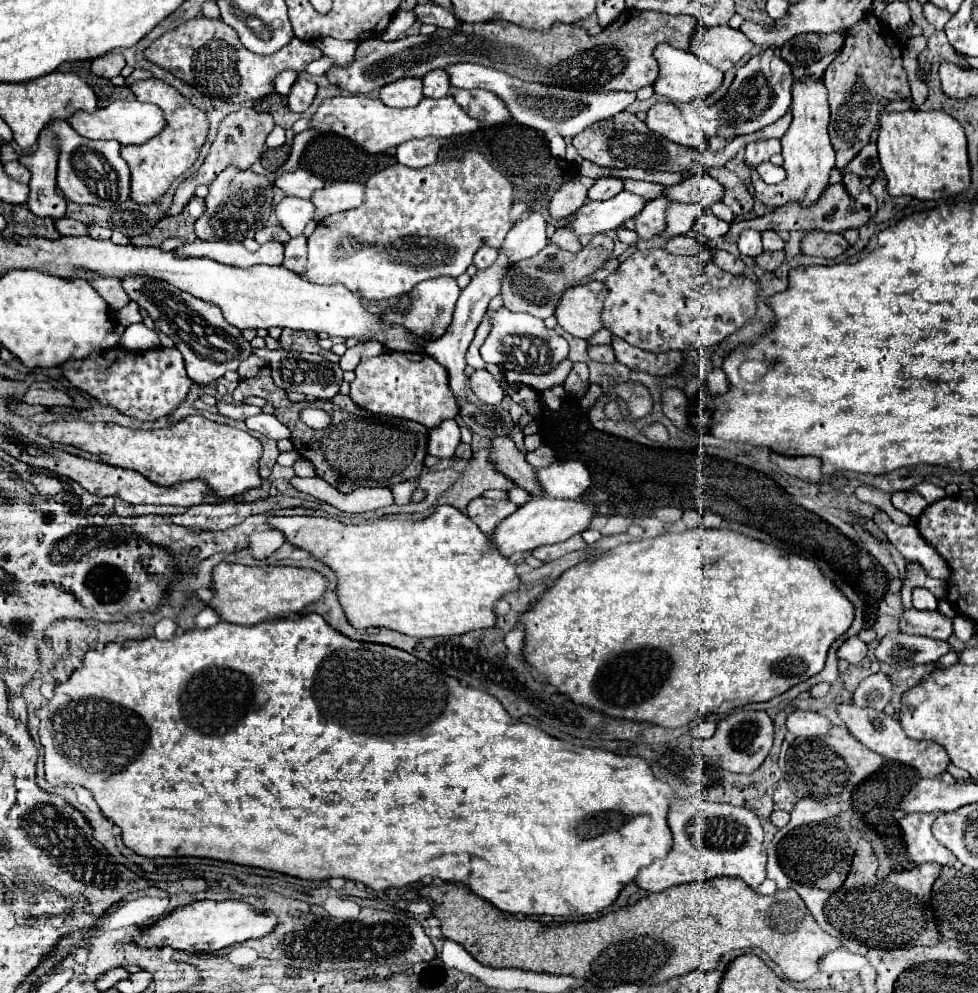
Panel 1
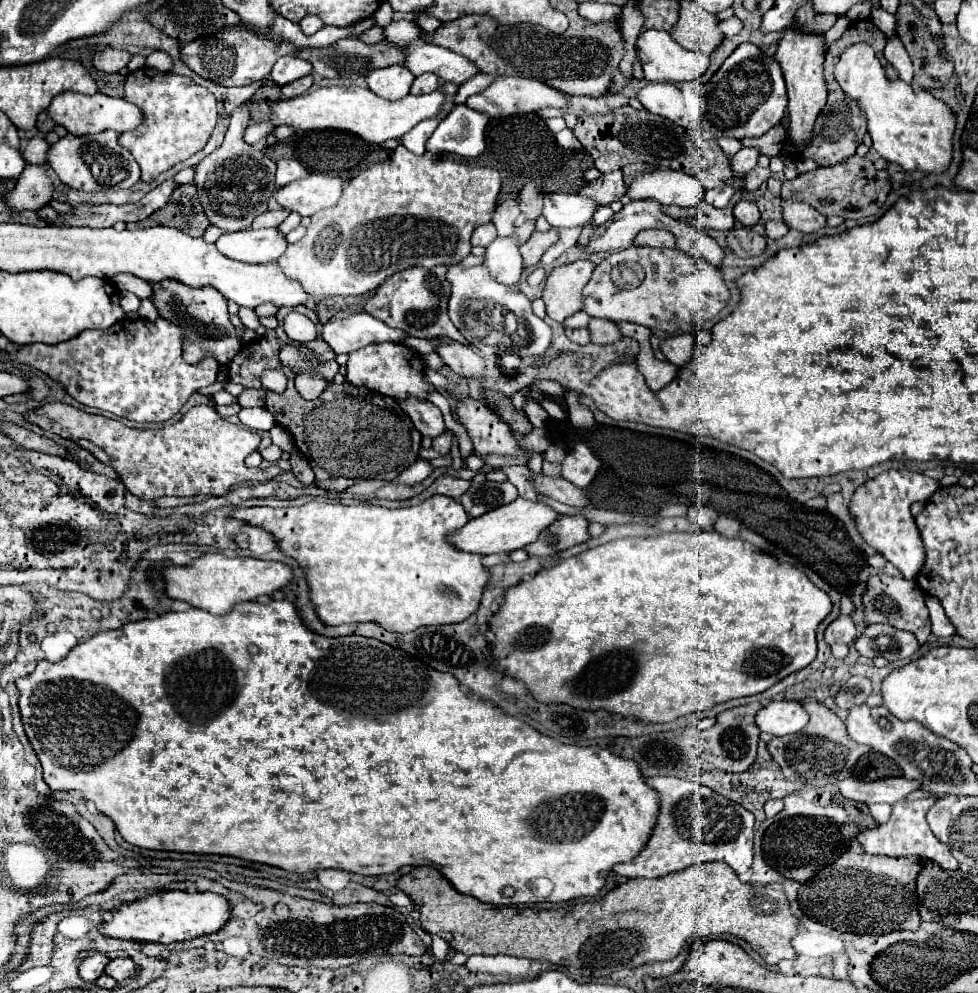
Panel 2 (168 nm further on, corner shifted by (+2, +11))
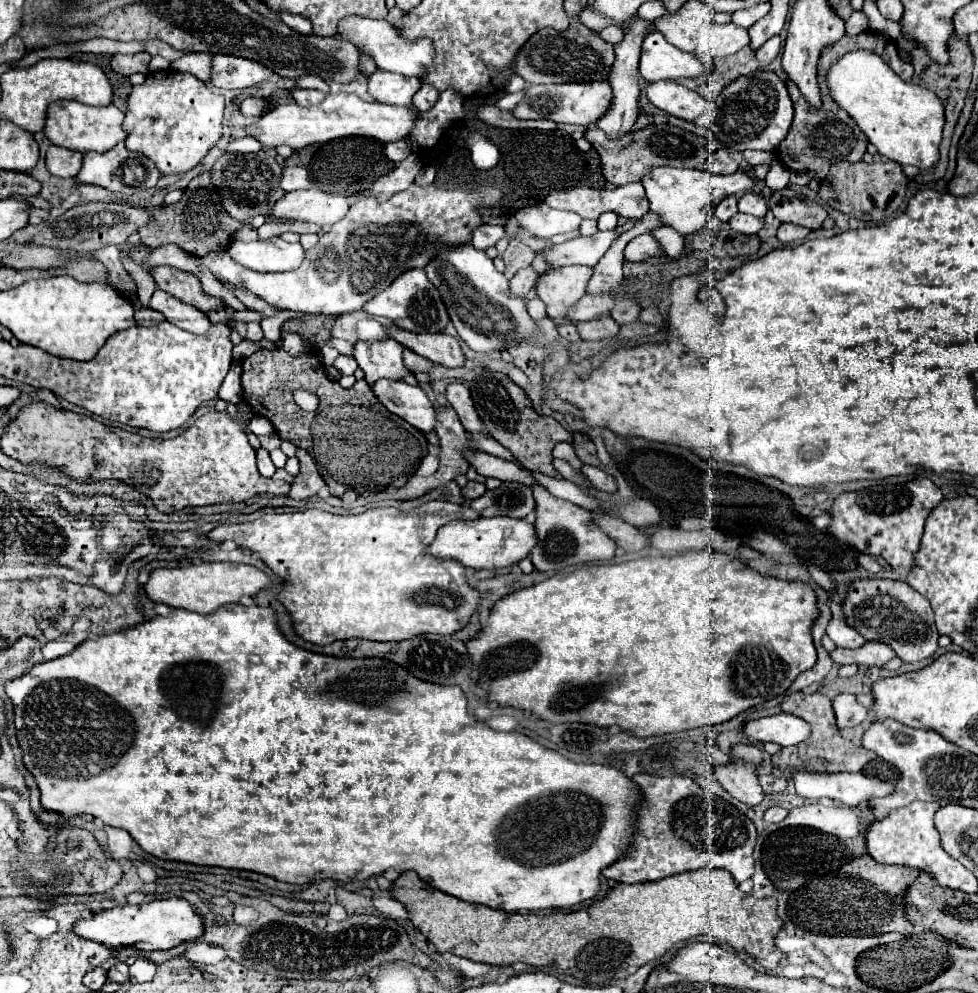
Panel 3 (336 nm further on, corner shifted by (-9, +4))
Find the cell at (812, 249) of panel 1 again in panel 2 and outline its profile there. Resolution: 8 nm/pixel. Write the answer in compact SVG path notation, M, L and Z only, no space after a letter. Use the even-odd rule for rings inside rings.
M781 201L783 221L797 231L813 233L825 227L825 217L819 215L811 205L803 205L801 201Z

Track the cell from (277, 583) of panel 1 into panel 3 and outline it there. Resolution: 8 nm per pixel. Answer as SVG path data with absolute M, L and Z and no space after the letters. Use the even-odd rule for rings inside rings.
M204 562L198 566L182 568L158 568L150 574L144 590L150 600L168 604L172 608L184 608L198 614L212 614L222 606L240 602L242 596L256 596L266 586L270 586L270 576L248 564L234 562Z

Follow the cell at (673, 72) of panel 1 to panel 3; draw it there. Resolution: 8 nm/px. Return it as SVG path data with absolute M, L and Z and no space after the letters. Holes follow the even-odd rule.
M650 32L644 38L640 74L646 82L698 78L710 70L712 66L706 68L698 56L678 50L660 32Z

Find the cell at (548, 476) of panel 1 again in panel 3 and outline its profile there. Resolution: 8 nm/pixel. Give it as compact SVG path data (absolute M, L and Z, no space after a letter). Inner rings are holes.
M584 464L582 466L582 474L590 480L590 484L598 490L604 490L604 492L614 492L616 490L616 482L610 474L606 474L602 468L598 466L590 466L590 464Z

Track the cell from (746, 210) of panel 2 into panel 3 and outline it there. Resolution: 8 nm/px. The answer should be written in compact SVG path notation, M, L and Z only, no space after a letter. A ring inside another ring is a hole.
M746 194L738 200L738 210L742 214L750 214L750 216L756 216L756 218L764 218L766 216L766 202L764 198L756 196L756 194Z

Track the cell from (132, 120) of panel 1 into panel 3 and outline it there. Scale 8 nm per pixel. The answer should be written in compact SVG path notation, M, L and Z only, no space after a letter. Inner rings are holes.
M62 100L62 102L50 104L48 114L46 114L44 134L52 144L66 146L70 150L108 152L110 148L114 148L114 144L118 144L120 140L126 140L128 136L128 132L122 128L122 122L124 122L124 112L120 112L114 104L86 106L74 100Z

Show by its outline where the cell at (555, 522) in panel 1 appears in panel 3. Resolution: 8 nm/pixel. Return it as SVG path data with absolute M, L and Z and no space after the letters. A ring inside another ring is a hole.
M478 518L474 522L454 522L438 530L434 542L426 552L436 558L454 558L468 568L504 568L528 558L530 550L536 546L534 524L518 518Z

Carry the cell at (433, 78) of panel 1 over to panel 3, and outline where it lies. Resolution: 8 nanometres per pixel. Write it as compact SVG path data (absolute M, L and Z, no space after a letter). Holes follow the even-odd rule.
M422 84L420 92L414 94L412 104L414 104L420 112L426 112L426 110L430 110L430 108L436 104L438 96L440 96L440 92L438 92L432 84Z

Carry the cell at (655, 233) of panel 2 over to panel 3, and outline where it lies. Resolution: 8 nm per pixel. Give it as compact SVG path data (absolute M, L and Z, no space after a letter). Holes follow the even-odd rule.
M640 234L634 240L628 242L626 250L624 250L624 258L628 262L644 262L648 258L658 258L664 256L664 248L658 244L658 240L652 234Z

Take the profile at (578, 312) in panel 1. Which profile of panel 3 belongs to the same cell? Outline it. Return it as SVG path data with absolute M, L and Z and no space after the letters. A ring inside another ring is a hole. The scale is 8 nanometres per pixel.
M562 266L542 274L536 282L538 298L546 304L548 316L566 318L568 310L586 294L592 270L586 266Z

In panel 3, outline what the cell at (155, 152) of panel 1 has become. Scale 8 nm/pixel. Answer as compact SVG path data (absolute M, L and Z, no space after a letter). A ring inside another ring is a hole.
M150 72L146 82L132 88L126 112L126 148L154 160L162 176L184 174L218 144L222 136L224 98L210 92L202 80L188 72Z

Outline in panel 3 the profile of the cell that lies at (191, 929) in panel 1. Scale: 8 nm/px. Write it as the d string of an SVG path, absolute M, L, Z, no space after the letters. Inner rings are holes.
M166 898L166 900L152 900L136 906L116 906L104 912L94 914L88 920L76 922L74 932L82 938L108 944L114 948L120 946L134 946L138 950L170 950L182 942L194 942L204 934L204 916L196 912L188 900L184 898Z

